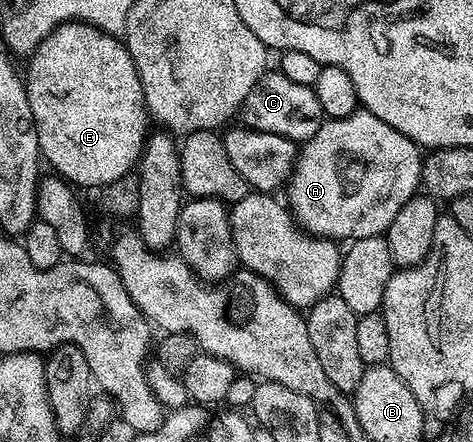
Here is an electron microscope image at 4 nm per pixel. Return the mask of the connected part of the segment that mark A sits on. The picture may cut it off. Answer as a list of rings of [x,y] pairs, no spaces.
[[[364,110],[352,112],[342,120],[326,119],[315,134],[300,145],[297,163],[287,180],[289,200],[287,207],[293,219],[310,236],[318,236],[334,242],[352,242],[380,236],[391,226],[395,214],[403,205],[418,195],[421,183],[422,149],[411,138],[399,134],[383,118]]]

